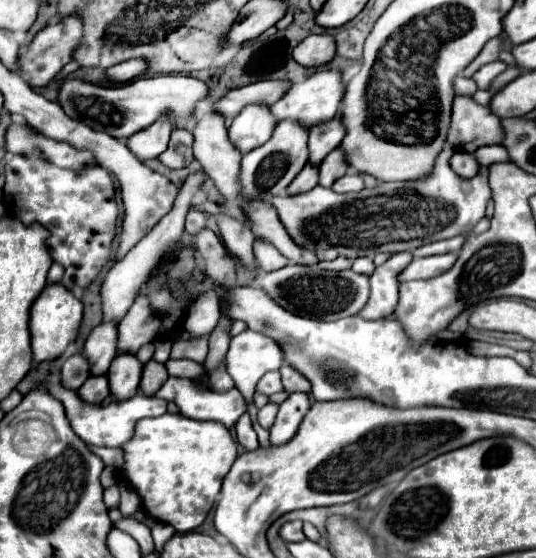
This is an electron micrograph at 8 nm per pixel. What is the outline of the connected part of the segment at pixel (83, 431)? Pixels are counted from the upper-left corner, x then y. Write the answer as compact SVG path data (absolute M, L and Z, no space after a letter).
M55 365L55 369L51 369L51 373L43 373L43 371L33 371L29 373L19 385L17 389L21 393L27 393L27 389L31 389L31 385L35 381L47 381L47 389L51 389L51 395L55 399L59 399L63 405L65 405L65 411L67 411L67 417L71 421L71 427L73 431L87 443L87 445L99 445L99 447L123 447L131 437L133 437L133 431L135 431L135 423L143 417L157 417L157 415L163 415L167 411L167 403L159 397L143 397L141 393L137 393L135 397L127 399L127 401L121 401L121 403L105 403L105 405L87 405L83 401L79 401L77 393L71 391L71 389L65 389L61 385L61 365Z

